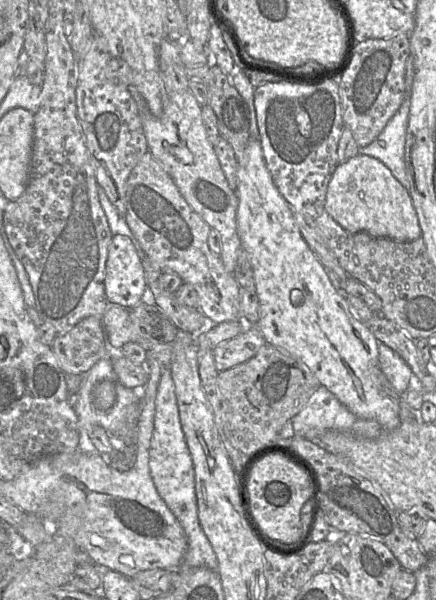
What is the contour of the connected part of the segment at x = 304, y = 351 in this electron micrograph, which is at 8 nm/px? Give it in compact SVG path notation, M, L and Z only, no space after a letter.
M250 138L241 159L238 159L237 177L237 232L241 248L246 252L253 269L259 300L259 319L252 325L262 332L267 343L304 363L320 385L333 393L354 415L375 420L384 431L394 430L401 423L399 403L382 394L373 382L373 367L379 363L379 341L351 311L345 295L333 287L325 267L304 240L294 220L293 208L273 182L259 139Z

